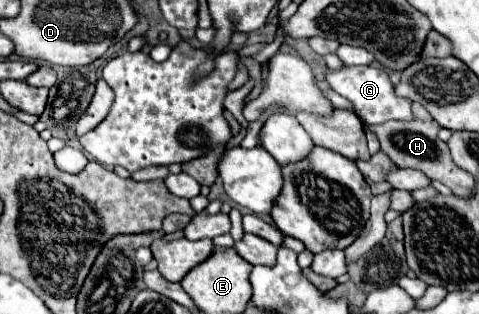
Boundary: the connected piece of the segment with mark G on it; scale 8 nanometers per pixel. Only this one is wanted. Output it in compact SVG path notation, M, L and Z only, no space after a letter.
M368 65L368 67L342 67L338 71L330 69L326 73L326 81L330 83L330 87L336 93L346 97L354 105L356 115L366 119L368 125L382 125L384 121L412 121L412 117L414 117L412 101L396 97L388 71L382 67Z

